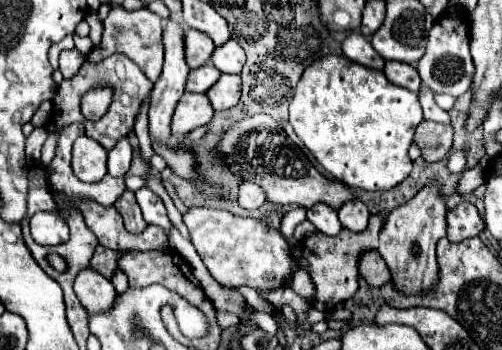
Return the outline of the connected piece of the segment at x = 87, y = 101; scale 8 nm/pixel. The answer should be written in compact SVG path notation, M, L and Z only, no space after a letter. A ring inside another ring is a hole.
M97 85L97 87L89 89L81 99L81 111L83 111L85 119L91 119L91 121L101 119L113 101L111 97L113 97L111 85Z

